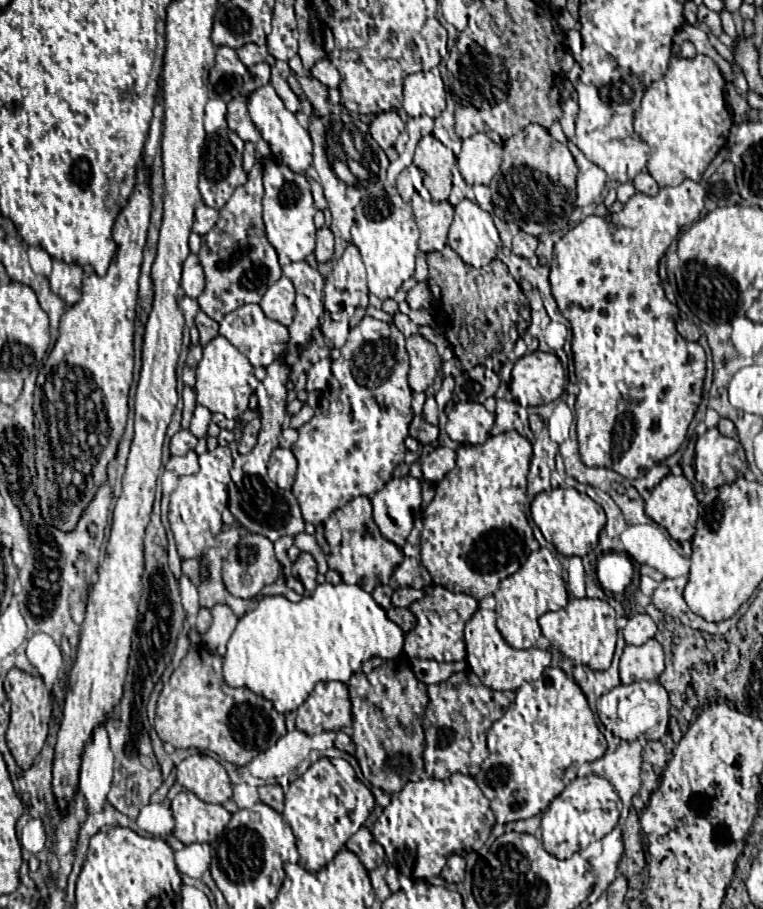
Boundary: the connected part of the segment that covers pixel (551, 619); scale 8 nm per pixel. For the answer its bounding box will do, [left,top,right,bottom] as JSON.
[538,597,618,670]

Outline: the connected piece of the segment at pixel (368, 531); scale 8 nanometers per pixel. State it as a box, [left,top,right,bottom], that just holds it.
[316,496,404,592]

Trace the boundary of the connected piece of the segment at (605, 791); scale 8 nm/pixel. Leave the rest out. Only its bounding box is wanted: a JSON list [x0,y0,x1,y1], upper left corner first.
[542,776,620,858]

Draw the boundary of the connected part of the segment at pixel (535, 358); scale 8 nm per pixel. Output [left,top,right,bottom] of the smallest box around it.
[510,352,566,406]

